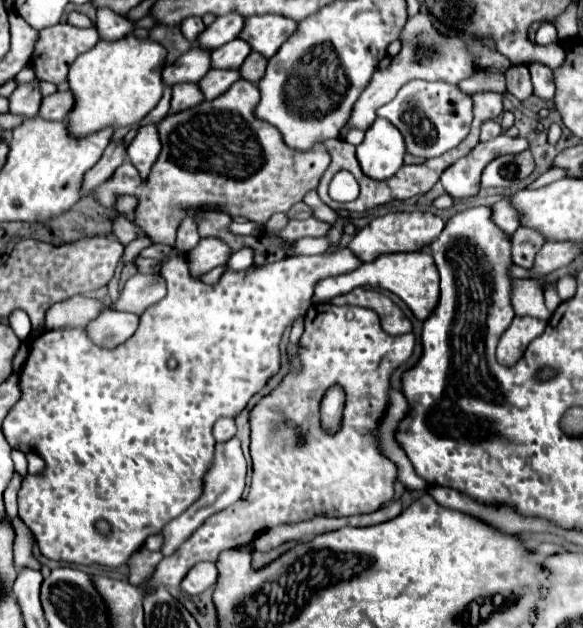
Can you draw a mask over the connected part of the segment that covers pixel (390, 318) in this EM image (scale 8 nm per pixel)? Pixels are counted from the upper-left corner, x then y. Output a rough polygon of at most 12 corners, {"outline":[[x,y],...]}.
{"outline":[[356,287],[328,299],[330,305],[370,307],[390,335],[410,333],[412,325],[386,294]]}

